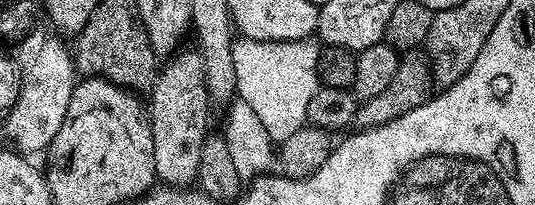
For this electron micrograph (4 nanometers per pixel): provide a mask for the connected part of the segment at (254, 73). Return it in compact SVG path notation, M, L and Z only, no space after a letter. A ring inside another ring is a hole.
M316 36L294 41L256 41L250 37L234 40L236 96L247 101L259 115L274 142L295 135L306 124L307 103L319 87L317 64L323 45Z

